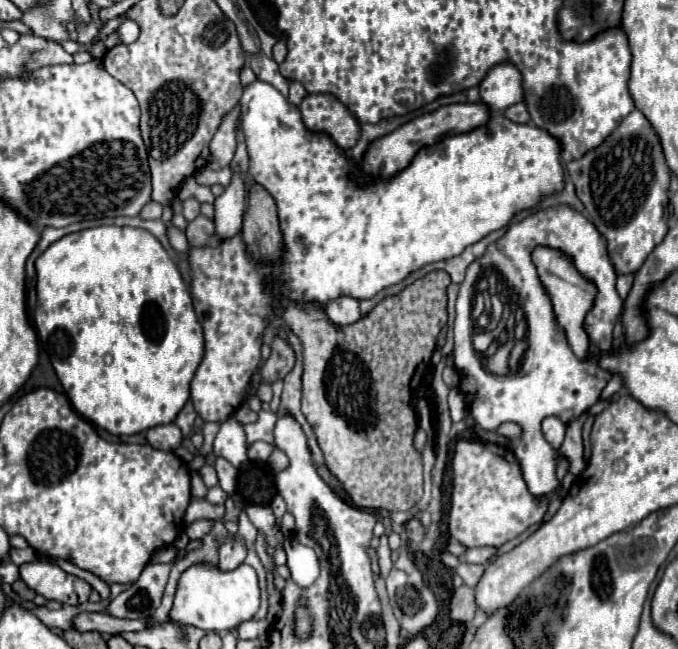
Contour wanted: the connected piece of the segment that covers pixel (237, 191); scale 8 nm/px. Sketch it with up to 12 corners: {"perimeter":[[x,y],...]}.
{"perimeter":[[238,171],[214,201],[220,239],[240,233],[246,185]]}

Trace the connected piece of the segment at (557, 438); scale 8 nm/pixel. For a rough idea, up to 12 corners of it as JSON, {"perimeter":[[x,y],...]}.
{"perimeter":[[558,417],[542,421],[544,439],[554,449],[564,441],[564,425]]}

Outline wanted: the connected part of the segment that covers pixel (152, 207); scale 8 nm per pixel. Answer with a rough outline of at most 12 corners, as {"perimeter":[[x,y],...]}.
{"perimeter":[[156,201],[146,203],[140,217],[158,219],[162,215],[162,205]]}

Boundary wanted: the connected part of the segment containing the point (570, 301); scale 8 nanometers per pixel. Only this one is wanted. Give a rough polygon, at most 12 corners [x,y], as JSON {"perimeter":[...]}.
{"perimeter":[[548,247],[532,259],[574,353],[588,355],[584,315],[596,287]]}

